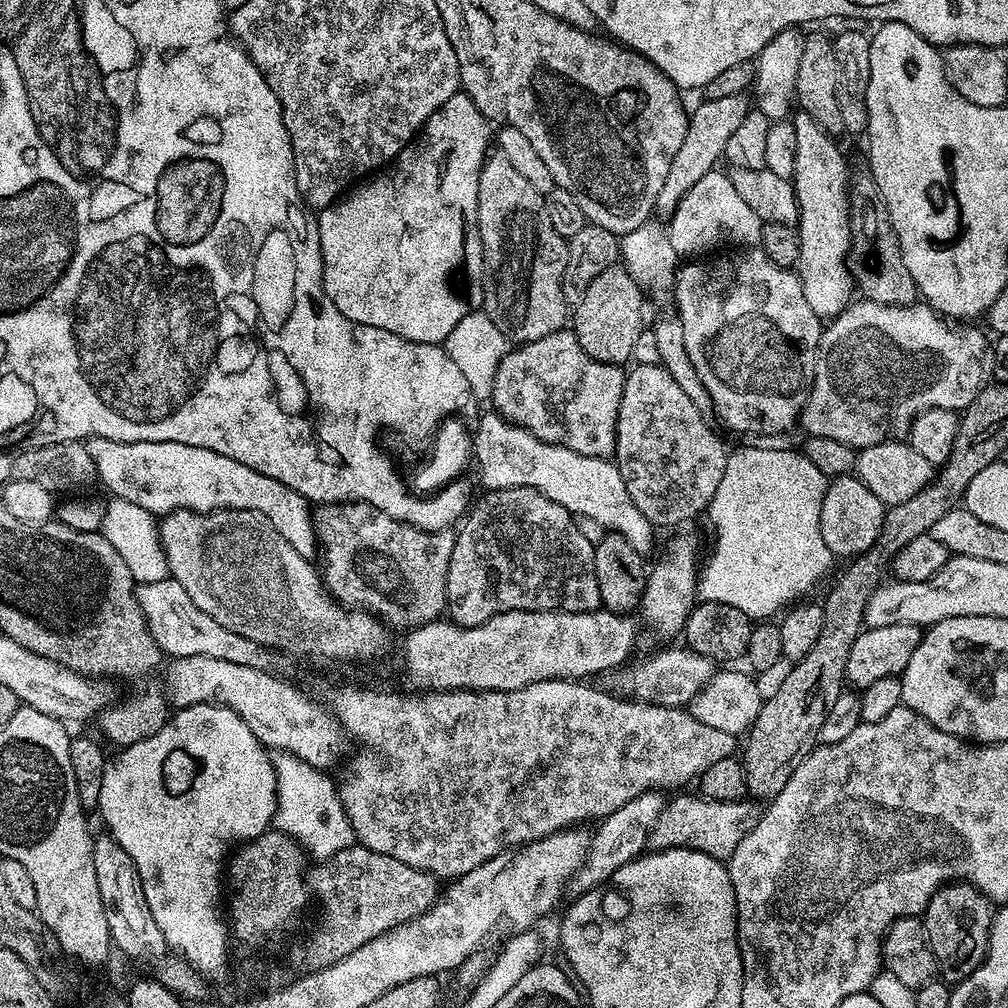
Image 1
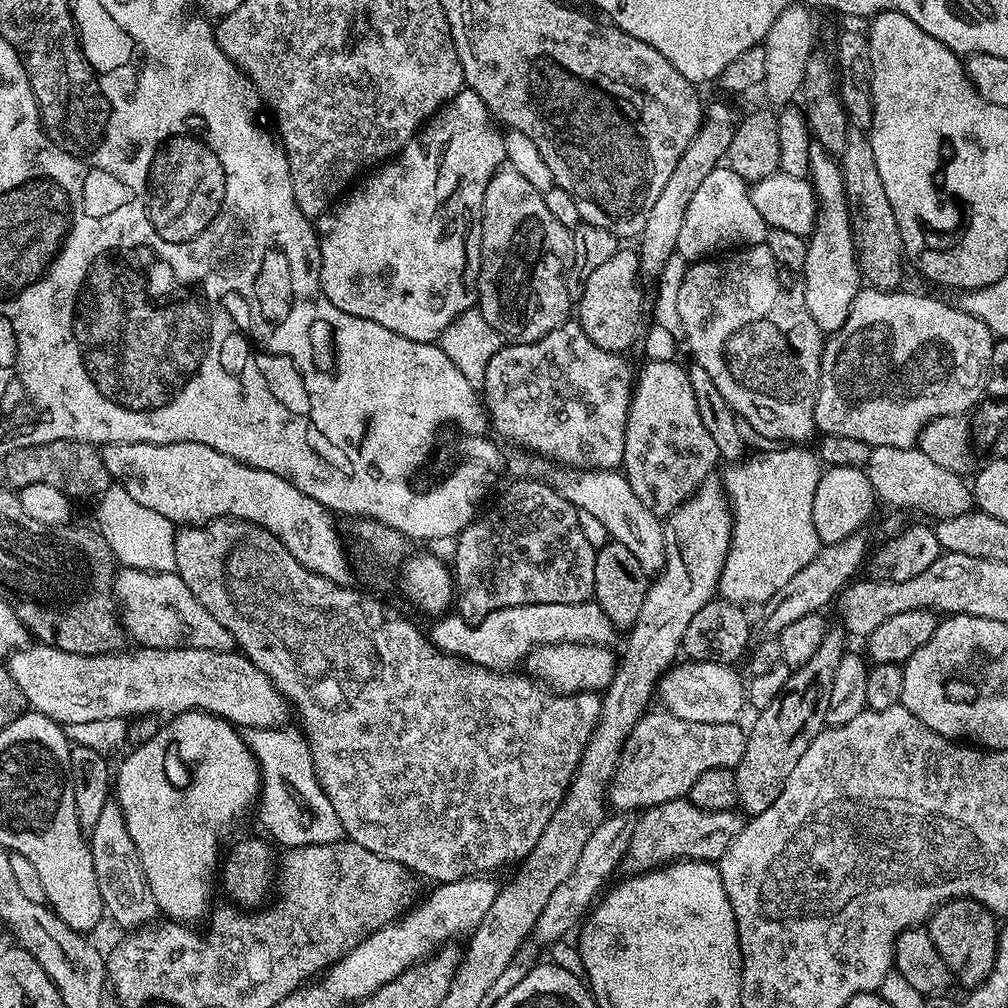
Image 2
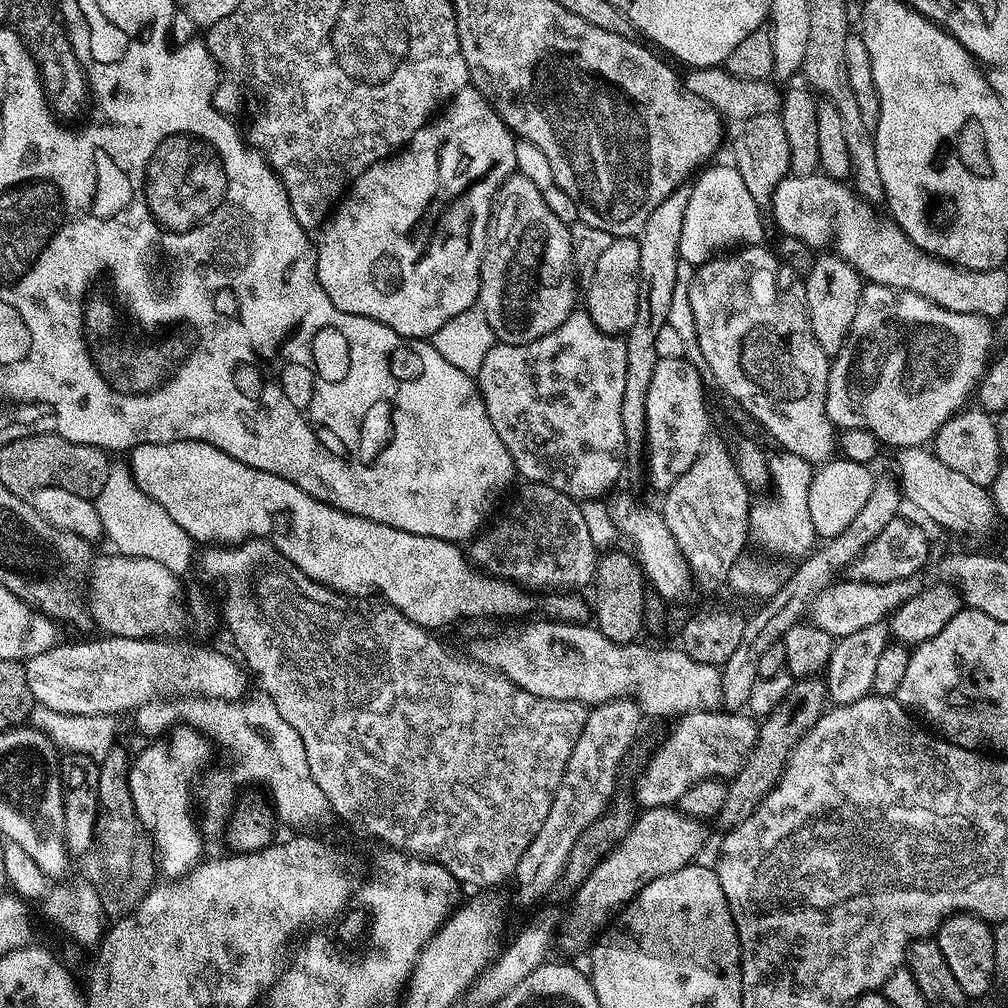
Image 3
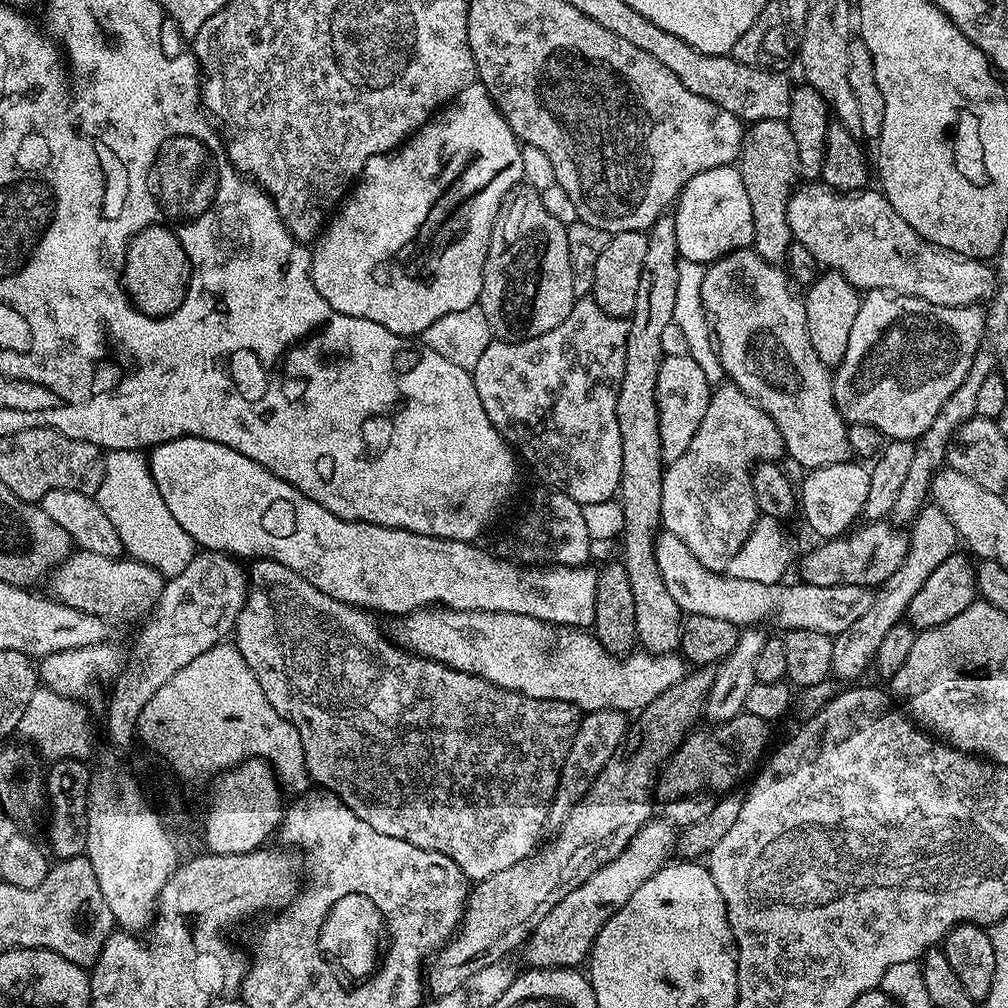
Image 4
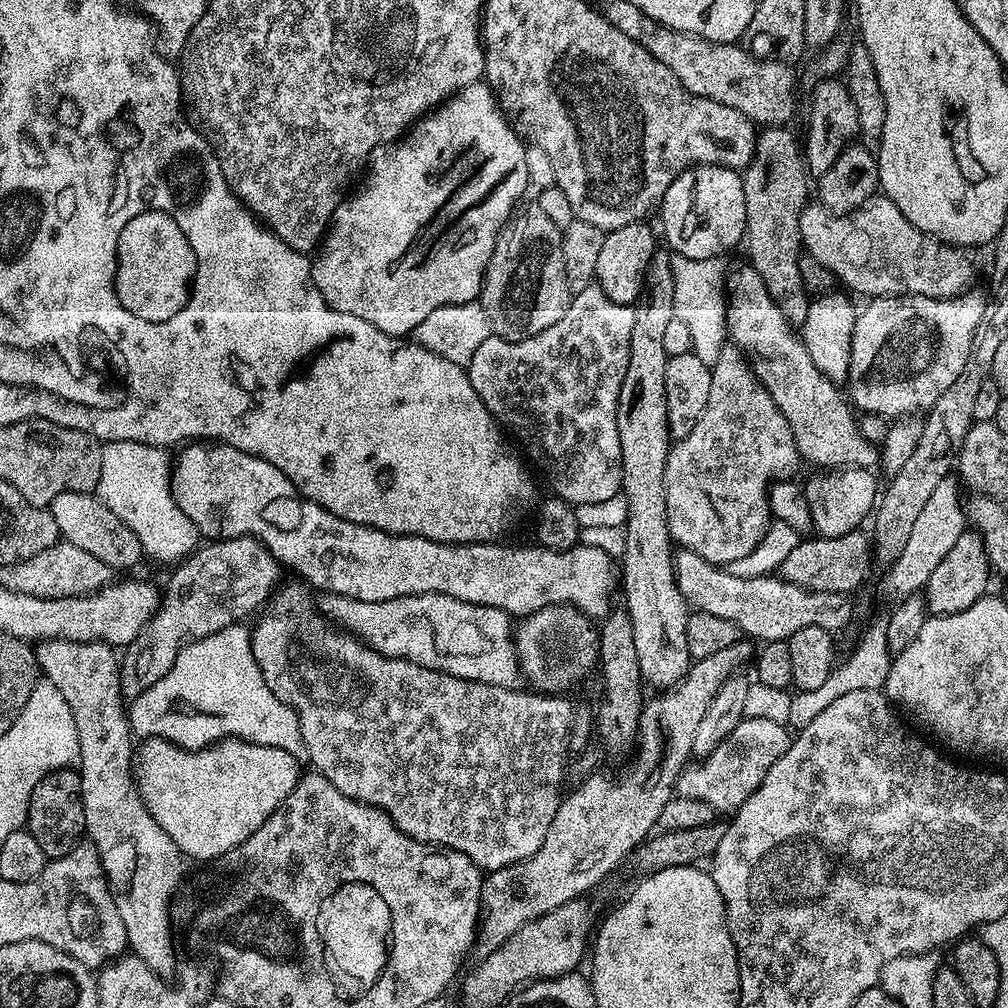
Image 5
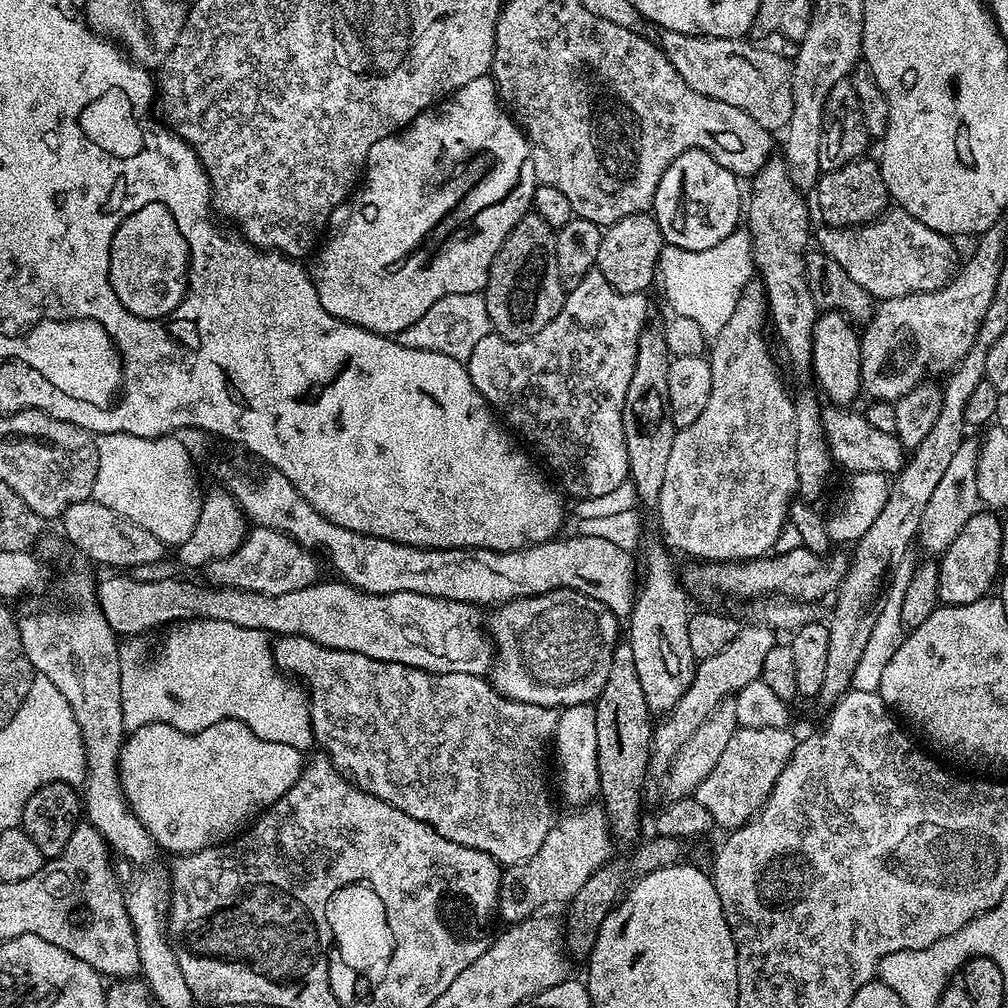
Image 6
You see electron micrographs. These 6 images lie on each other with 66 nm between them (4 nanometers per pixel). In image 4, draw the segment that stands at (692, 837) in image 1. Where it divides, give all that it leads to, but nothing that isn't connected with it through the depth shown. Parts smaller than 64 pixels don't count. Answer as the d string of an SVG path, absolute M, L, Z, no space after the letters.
M663 818L645 822L642 830L630 838L627 848L606 862L606 866L590 874L586 882L570 890L570 894L566 894L566 898L562 898L562 902L558 902L558 906L554 906L554 910L542 918L542 922L523 945L525 965L533 968L576 968L580 963L583 965L589 959L592 943L598 938L602 926L606 926L608 919L618 914L626 902L630 902L638 886L654 878L654 874L658 874L658 870L669 863L671 856L668 855L674 852L677 844L677 829Z

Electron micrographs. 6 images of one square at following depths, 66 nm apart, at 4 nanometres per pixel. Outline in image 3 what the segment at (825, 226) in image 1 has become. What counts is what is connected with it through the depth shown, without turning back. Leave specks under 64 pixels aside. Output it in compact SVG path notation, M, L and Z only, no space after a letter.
M828 254L817 255L806 273L808 281L804 284L802 303L808 314L810 330L814 330L814 339L831 358L838 354L838 350L846 342L846 334L850 334L850 325L854 322L854 314L858 314L858 302L864 284L860 273L840 256L824 255Z

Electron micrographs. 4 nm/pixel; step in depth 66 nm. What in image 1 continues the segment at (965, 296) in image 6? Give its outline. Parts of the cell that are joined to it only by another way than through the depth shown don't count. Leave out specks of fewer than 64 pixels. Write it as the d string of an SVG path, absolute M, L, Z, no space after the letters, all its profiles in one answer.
M857 299L849 304L848 309L831 321L820 333L820 345L816 351L812 391L808 394L808 401L804 403L804 409L800 411L799 427L804 427L803 431L809 436L834 438L834 442L842 442L846 446L859 450L869 448L875 444L884 444L887 440L903 441L908 435L912 419L919 412L925 412L931 408L951 408L953 410L968 408L970 402L974 402L974 398L978 398L982 389L993 383L989 337L984 337L978 329L972 327L976 326L957 326L955 323L949 322L924 302L907 304L906 306L882 306L873 300Z

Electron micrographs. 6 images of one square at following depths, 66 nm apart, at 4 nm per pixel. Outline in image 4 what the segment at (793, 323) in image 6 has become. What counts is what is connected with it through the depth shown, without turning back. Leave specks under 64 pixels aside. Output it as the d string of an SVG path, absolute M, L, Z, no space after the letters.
M787 120L751 121L740 147L738 167L746 194L750 197L750 214L754 222L752 248L766 262L779 265L787 261L788 248L794 243L788 221L788 200L801 179L798 142L794 142L794 134L790 134Z

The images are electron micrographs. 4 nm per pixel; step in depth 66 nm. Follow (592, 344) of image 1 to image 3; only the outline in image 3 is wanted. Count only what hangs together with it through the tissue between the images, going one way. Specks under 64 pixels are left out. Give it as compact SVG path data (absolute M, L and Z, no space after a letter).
M615 237L609 249L598 258L594 274L588 278L590 288L586 292L585 311L589 318L604 333L612 335L625 335L630 326L634 324L638 312L638 282L640 277L639 259L641 257L640 243L635 237Z

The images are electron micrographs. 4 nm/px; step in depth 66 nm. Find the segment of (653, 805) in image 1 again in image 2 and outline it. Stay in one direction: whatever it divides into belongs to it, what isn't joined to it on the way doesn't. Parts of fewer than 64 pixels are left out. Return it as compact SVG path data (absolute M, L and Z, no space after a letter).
M605 815L598 830L594 830L590 838L586 838L586 846L582 846L582 858L578 858L578 866L574 866L570 878L566 878L566 882L562 882L562 886L558 886L554 894L550 894L550 902L546 902L536 923L534 940L540 944L552 944L555 940L562 939L572 927L575 929L585 919L586 913L609 883L607 880L611 878L612 871L623 865L624 855L628 853L630 846L633 825L633 821L627 815Z

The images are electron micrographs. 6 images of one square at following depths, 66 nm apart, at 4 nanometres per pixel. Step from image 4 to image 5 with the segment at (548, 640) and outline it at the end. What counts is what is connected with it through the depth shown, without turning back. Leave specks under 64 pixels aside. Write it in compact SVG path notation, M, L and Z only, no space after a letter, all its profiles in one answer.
M326 592L319 597L318 611L325 621L331 622L337 629L349 632L351 636L368 644L383 656L414 662L418 666L450 674L454 678L477 680L490 686L515 688L521 683L520 663L516 657L514 620L509 613L500 608L462 602L458 598L450 598L450 594L437 592L399 596L386 602L358 602L356 598Z

